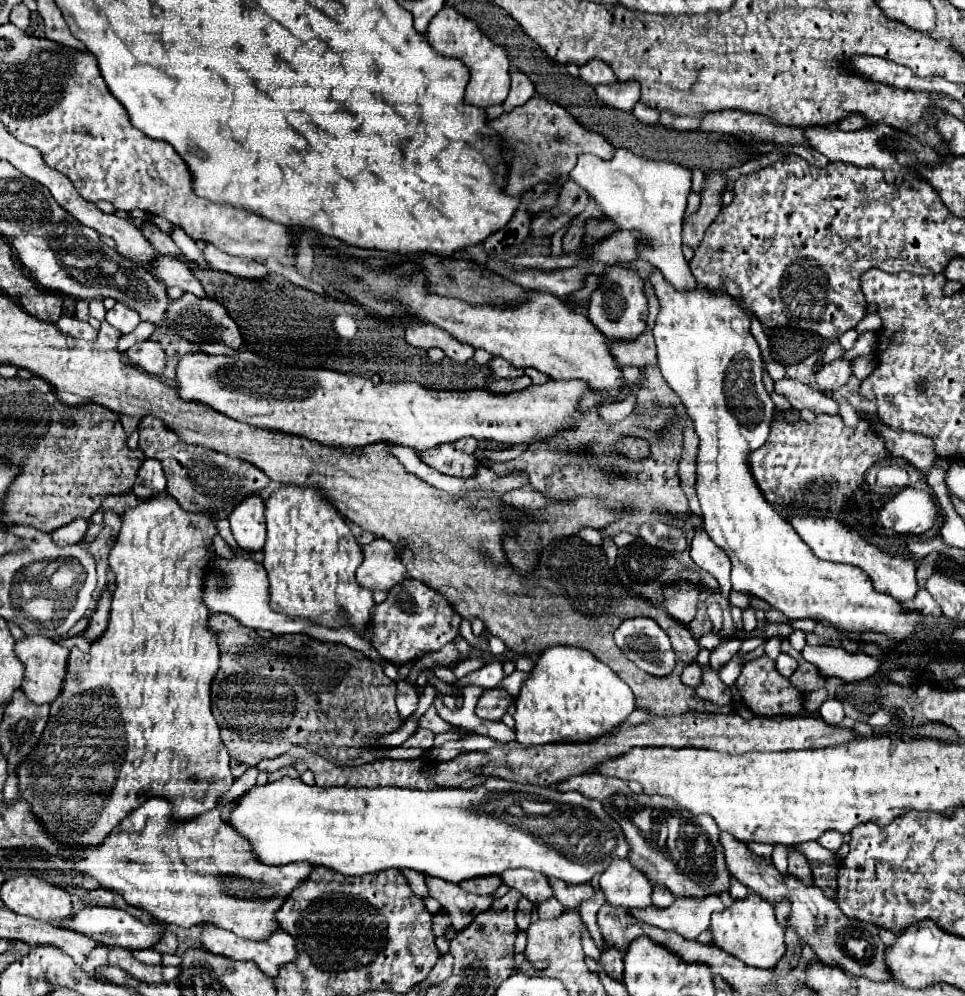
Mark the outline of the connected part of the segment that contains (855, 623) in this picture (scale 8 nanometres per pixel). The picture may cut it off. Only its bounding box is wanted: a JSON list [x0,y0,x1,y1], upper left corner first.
[649,272,925,642]

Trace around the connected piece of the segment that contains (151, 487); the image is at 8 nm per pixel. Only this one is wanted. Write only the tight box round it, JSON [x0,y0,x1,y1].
[133,458,167,498]

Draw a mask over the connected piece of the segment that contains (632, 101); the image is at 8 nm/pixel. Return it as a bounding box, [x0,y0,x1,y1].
[595,82,639,112]

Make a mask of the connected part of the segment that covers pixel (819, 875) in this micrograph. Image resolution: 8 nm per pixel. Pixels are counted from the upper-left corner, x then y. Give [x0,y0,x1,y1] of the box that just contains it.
[811,862,837,898]

